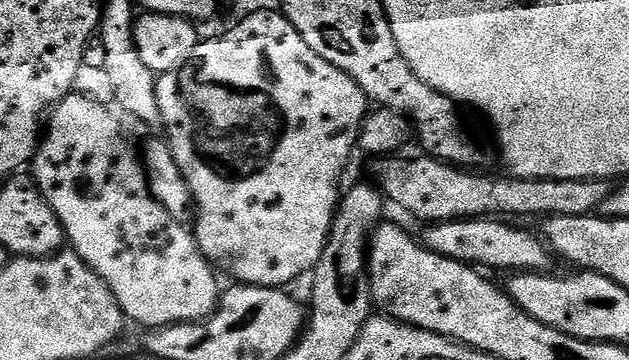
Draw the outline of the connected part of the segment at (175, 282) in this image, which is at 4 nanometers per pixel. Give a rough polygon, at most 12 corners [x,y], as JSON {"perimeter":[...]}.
{"perimeter":[[75,91],[30,166],[71,252],[145,330],[202,321],[217,270]]}

